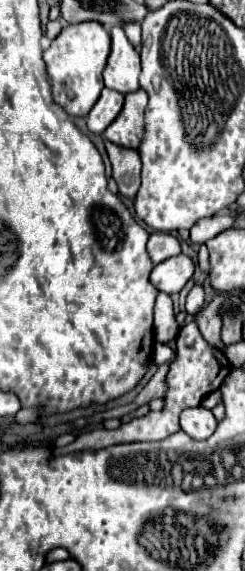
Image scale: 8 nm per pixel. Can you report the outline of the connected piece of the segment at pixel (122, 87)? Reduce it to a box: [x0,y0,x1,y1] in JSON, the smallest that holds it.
[104,26,142,94]

